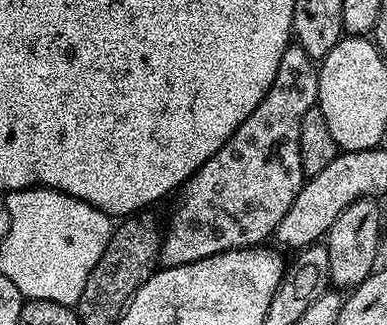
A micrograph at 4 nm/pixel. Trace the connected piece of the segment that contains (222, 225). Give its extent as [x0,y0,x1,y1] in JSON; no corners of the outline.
[160,45,319,267]

